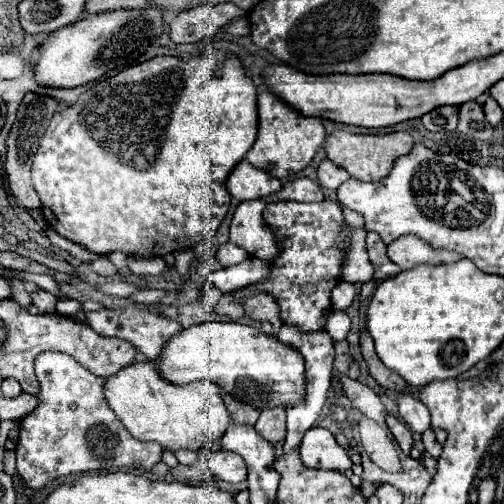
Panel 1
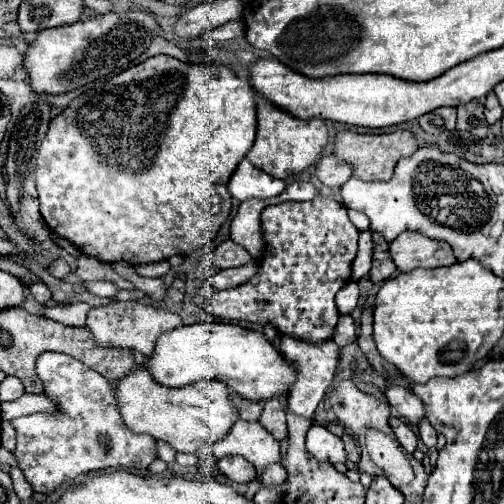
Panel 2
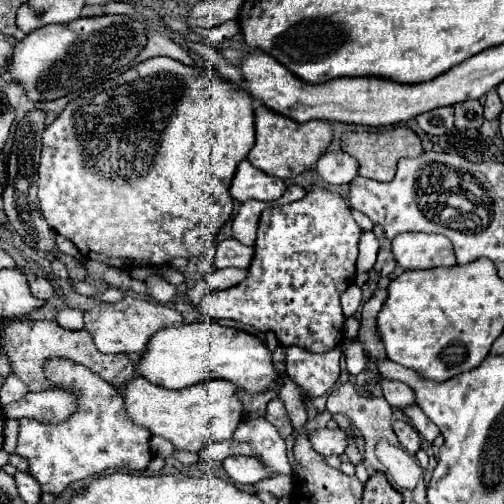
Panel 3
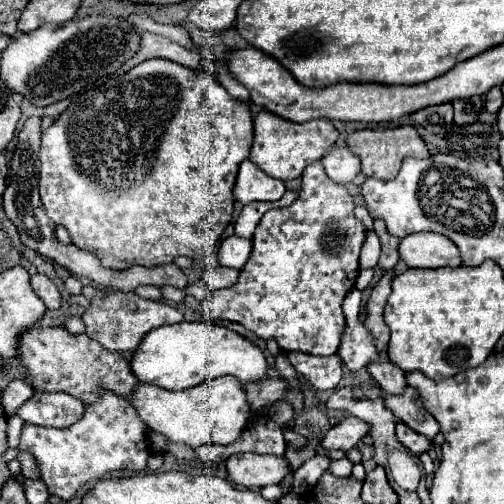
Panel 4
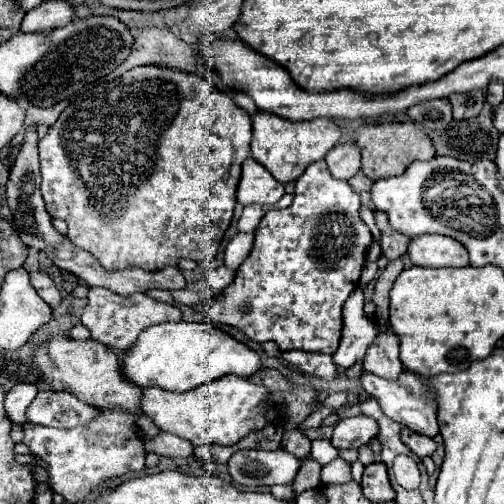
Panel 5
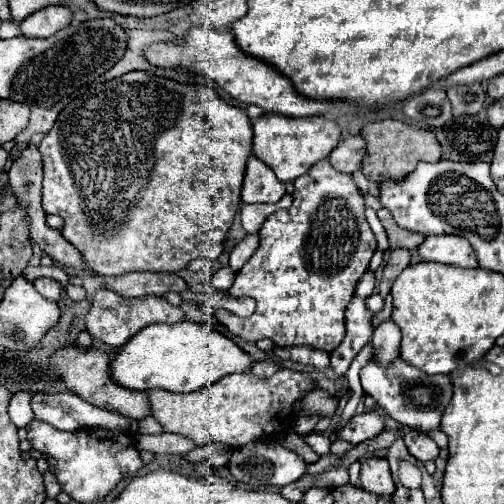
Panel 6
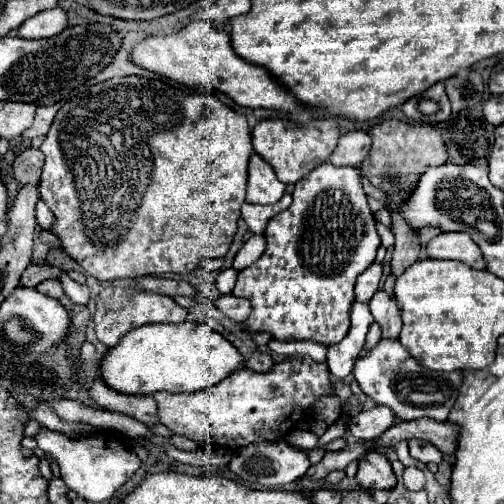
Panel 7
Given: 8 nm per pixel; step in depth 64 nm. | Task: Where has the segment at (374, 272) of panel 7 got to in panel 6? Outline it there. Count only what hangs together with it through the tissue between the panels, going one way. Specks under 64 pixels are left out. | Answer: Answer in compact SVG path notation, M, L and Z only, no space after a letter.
M366 272L362 278L360 278L360 282L358 282L358 288L356 288L356 294L358 296L370 296L372 294L372 290L374 290L374 274L370 274L370 272Z

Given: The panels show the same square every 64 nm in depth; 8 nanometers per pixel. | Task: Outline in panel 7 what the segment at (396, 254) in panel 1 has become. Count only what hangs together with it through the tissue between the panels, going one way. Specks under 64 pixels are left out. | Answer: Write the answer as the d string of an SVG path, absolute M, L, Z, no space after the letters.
M448 232L438 234L426 244L428 258L438 260L458 260L468 264L470 268L484 268L484 260L480 256L480 248L470 240L470 236L464 236L464 232Z

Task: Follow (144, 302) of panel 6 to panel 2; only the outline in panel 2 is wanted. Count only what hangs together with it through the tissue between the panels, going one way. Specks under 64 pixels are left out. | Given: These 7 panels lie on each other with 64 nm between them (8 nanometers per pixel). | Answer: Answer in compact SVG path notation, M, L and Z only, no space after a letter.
M116 302L116 304L92 308L86 320L86 328L94 334L94 340L100 346L124 346L130 350L138 350L144 356L152 356L154 346L164 332L180 326L182 326L182 320L178 314L162 308L154 308L150 304L142 304L142 302Z

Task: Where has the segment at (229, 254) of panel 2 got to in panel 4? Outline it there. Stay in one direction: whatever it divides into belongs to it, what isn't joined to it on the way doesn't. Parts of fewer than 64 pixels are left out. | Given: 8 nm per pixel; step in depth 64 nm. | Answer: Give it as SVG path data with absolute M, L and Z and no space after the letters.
M230 236L220 244L218 250L218 262L220 266L242 270L246 260L252 252L252 240L240 240L238 236Z

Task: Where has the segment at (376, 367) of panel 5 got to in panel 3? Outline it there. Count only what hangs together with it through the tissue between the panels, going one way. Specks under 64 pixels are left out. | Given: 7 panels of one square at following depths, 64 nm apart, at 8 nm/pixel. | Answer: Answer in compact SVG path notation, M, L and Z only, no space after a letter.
M384 378L382 380L382 392L384 392L384 398L388 400L388 404L392 408L406 410L406 408L410 408L410 406L416 404L414 392L406 384L402 384L398 380L386 380Z

